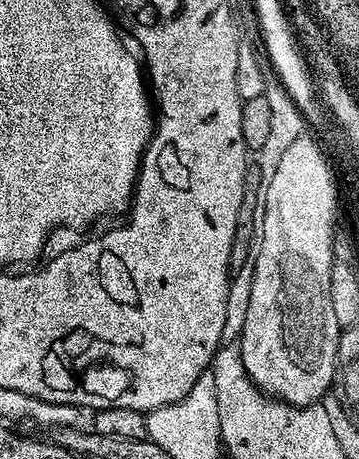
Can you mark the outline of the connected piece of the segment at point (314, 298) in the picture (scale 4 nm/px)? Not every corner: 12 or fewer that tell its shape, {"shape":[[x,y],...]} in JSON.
{"shape":[[300,137],[268,185],[242,363],[299,408],[336,382],[338,190]]}

